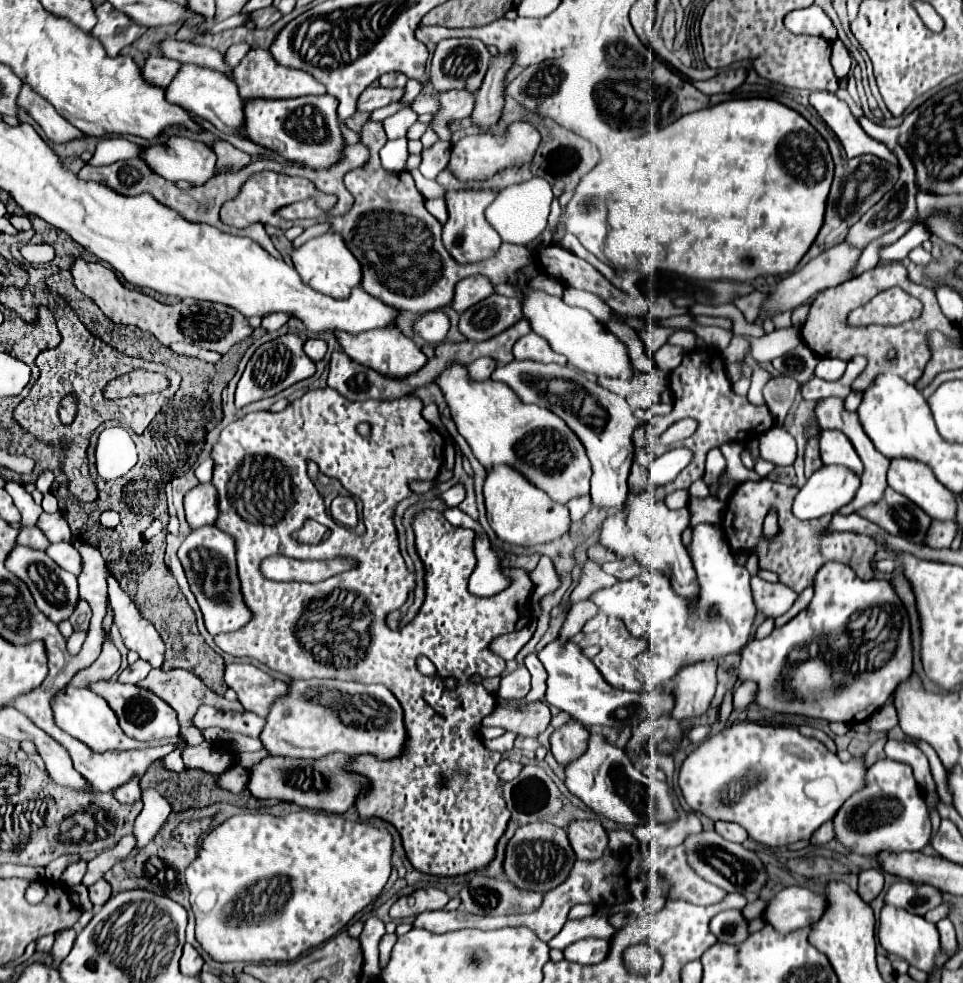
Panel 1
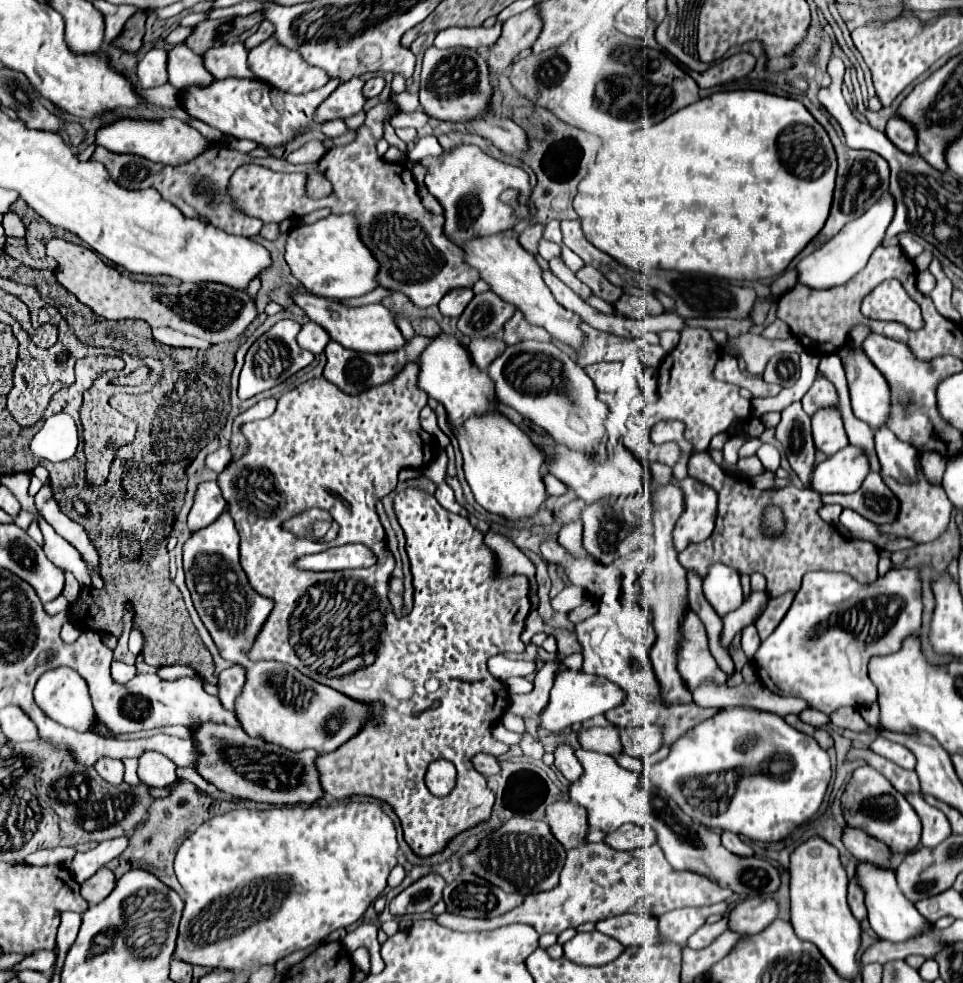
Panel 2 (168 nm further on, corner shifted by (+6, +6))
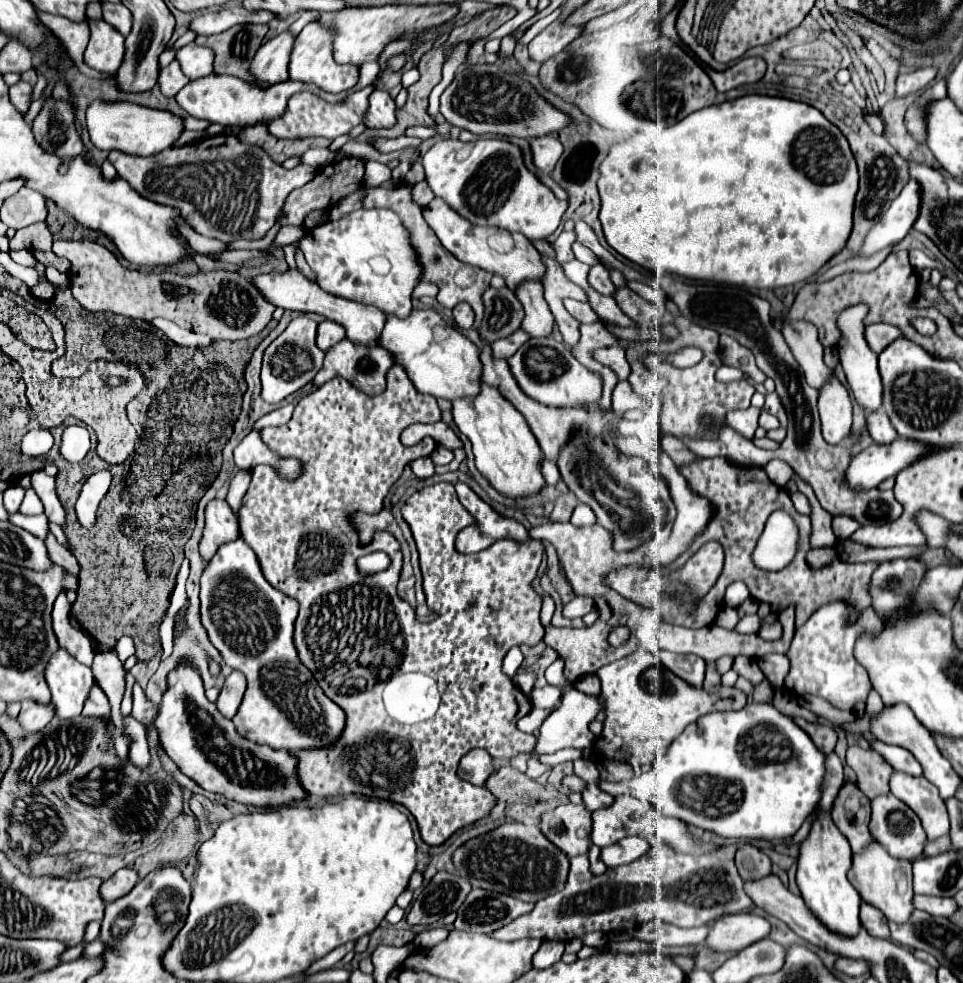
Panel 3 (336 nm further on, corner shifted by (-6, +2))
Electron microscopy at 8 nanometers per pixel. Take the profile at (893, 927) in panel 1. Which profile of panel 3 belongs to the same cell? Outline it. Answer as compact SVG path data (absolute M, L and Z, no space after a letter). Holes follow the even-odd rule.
M878 843L866 845L860 853L852 855L852 867L848 879L860 891L862 899L880 909L888 921L904 923L914 911L912 905L912 861L890 857Z

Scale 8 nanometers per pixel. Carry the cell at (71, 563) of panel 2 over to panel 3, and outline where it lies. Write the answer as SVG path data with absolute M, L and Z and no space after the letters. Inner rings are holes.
M12 513L10 519L14 525L26 529L26 531L32 531L36 537L44 539L46 533L48 533L48 523L46 523L46 517L44 515L36 515L36 517L26 517L22 513Z

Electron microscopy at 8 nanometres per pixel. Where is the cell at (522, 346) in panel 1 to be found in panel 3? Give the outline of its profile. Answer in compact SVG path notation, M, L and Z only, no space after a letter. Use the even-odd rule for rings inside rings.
M522 281L514 293L516 297L520 299L524 311L526 311L526 317L522 321L522 329L528 331L532 337L548 337L550 331L552 331L552 325L554 325L554 317L548 309L548 303L544 301L544 295L542 295L542 283L540 281Z

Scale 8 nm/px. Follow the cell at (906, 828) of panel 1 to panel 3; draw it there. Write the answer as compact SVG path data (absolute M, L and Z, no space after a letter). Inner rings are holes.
M892 793L884 797L876 797L872 801L872 819L870 819L870 833L892 857L904 857L904 859L918 859L922 855L922 849L926 845L926 831L918 819L918 815L900 799L896 799Z

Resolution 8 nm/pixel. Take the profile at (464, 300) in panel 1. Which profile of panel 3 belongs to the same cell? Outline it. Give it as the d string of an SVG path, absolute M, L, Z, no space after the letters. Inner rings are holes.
M460 303L454 307L454 321L460 329L470 329L472 323L474 323L474 313L472 313L472 307Z

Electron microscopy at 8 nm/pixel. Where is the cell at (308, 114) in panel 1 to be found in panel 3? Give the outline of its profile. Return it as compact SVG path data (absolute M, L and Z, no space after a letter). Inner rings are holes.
M364 63L360 67L360 81L356 83L353 89L349 91L342 91L342 93L324 93L320 87L312 85L312 83L300 83L300 81L284 81L284 83L276 83L268 89L262 89L258 85L250 85L238 77L230 77L230 75L218 75L218 73L212 73L208 77L202 77L198 81L190 81L178 95L176 95L176 101L180 103L182 109L188 111L188 115L196 117L196 119L204 119L208 123L220 123L220 125L242 125L242 127L248 127L248 125L254 125L258 121L272 121L272 119L278 119L284 109L286 109L286 101L298 93L298 91L316 91L322 99L330 101L330 103L336 103L340 99L346 99L350 93L354 93L362 89L362 87L368 87L374 83L376 75L380 73L380 65L376 63Z

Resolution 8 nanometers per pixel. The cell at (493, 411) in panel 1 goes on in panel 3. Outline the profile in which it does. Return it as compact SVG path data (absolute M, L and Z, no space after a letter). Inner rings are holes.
M412 309L408 319L386 315L378 343L392 355L398 365L404 367L420 393L454 401L464 395L476 395L480 391L482 365L478 347L460 331L446 325L446 321L434 309Z

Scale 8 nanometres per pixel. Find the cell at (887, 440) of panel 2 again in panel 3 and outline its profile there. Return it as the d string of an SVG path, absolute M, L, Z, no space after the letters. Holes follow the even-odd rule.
M876 409L866 415L866 429L876 443L888 443L898 437L896 429L892 427L888 415L882 409Z

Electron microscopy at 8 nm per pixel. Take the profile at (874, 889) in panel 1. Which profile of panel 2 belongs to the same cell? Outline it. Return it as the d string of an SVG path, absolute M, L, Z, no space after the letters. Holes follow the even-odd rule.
M854 877L854 879L850 879L850 883L848 883L848 905L850 905L850 909L852 909L852 913L854 913L854 917L856 919L864 919L866 917L866 905L864 905L864 889L860 887L860 883L858 883L858 879Z

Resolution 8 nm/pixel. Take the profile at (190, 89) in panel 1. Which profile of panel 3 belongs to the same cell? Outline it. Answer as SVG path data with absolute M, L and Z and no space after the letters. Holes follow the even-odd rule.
M194 41L176 51L176 61L180 63L182 73L190 79L200 79L200 77L206 77L214 71L214 67L212 67L212 61L214 61L212 49L200 47Z

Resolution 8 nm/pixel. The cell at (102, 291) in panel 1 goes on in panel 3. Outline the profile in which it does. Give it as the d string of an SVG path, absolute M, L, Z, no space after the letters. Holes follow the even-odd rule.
M58 239L58 241L54 241L52 251L60 257L66 257L72 263L72 269L68 271L70 289L72 289L74 299L88 311L112 311L122 317L144 319L144 321L152 321L154 317L164 317L184 329L192 329L196 333L206 333L206 335L210 335L212 341L216 341L216 339L236 341L236 339L248 339L252 335L258 335L268 325L268 321L272 319L272 313L276 309L272 303L262 301L260 291L250 281L246 281L242 275L232 273L232 271L222 271L222 269L202 271L202 269L198 269L198 273L194 273L194 275L176 275L176 273L168 273L168 271L166 273L140 273L140 271L122 267L112 251L108 251L104 245L94 243L94 241Z

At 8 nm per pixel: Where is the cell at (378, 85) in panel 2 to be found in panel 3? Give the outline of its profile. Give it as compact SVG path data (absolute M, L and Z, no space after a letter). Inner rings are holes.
M374 89L370 95L370 107L362 121L368 129L388 129L396 125L396 103L394 99L382 91Z

